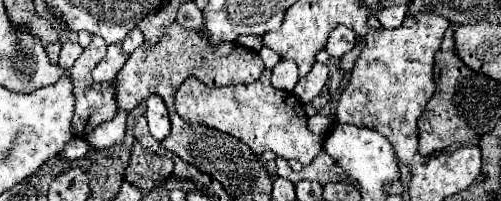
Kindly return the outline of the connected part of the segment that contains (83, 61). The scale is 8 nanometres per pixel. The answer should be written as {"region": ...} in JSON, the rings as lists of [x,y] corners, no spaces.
{"region":[[[92,36],[92,44],[88,48],[84,48],[84,52],[78,56],[78,60],[74,62],[70,74],[74,78],[74,88],[76,88],[76,112],[72,118],[72,126],[76,128],[76,132],[80,132],[80,136],[86,136],[92,128],[96,128],[102,122],[108,122],[116,116],[116,106],[114,106],[114,86],[108,84],[100,84],[94,82],[90,76],[90,70],[106,56],[106,44],[100,36]]]}

